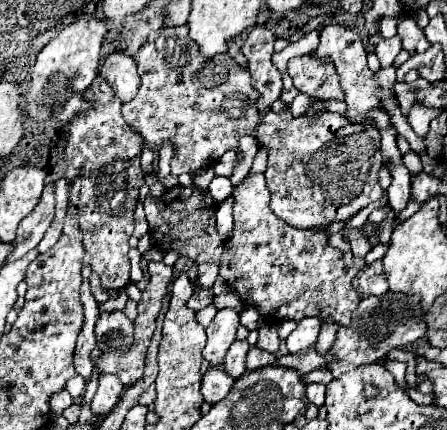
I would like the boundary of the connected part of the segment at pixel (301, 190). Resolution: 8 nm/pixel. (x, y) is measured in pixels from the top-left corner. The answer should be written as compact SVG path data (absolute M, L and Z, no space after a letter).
M285 110L279 114L267 112L255 138L269 150L265 178L271 190L271 210L295 228L345 222L383 196L379 170L387 160L381 156L381 136L373 126L353 124L333 112L315 118L293 118Z

